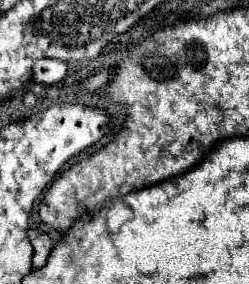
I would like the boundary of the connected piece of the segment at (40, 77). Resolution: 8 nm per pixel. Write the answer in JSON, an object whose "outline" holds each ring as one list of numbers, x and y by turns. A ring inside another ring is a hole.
{"outline":[[44,58,40,62,36,62,36,66,32,66,32,82,42,84,42,86,54,86,56,82,60,82,66,76,66,62,56,62,50,58]]}

